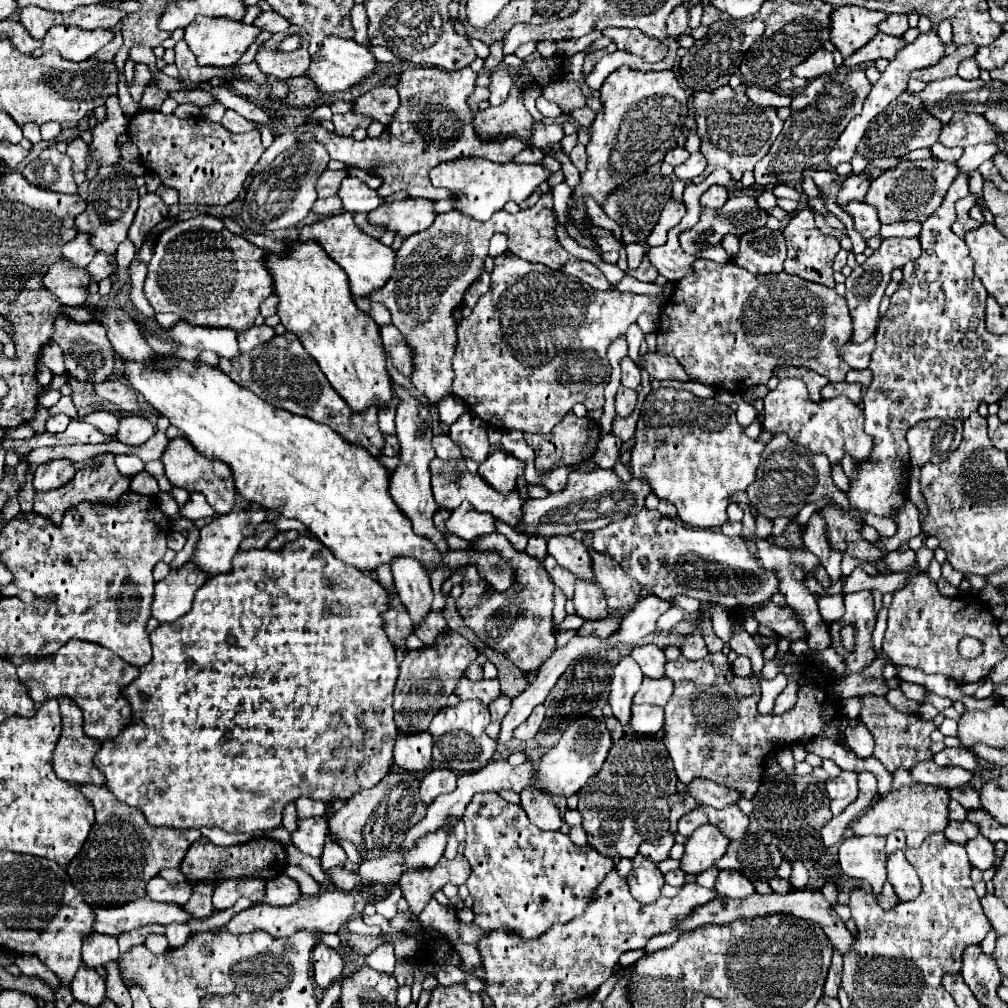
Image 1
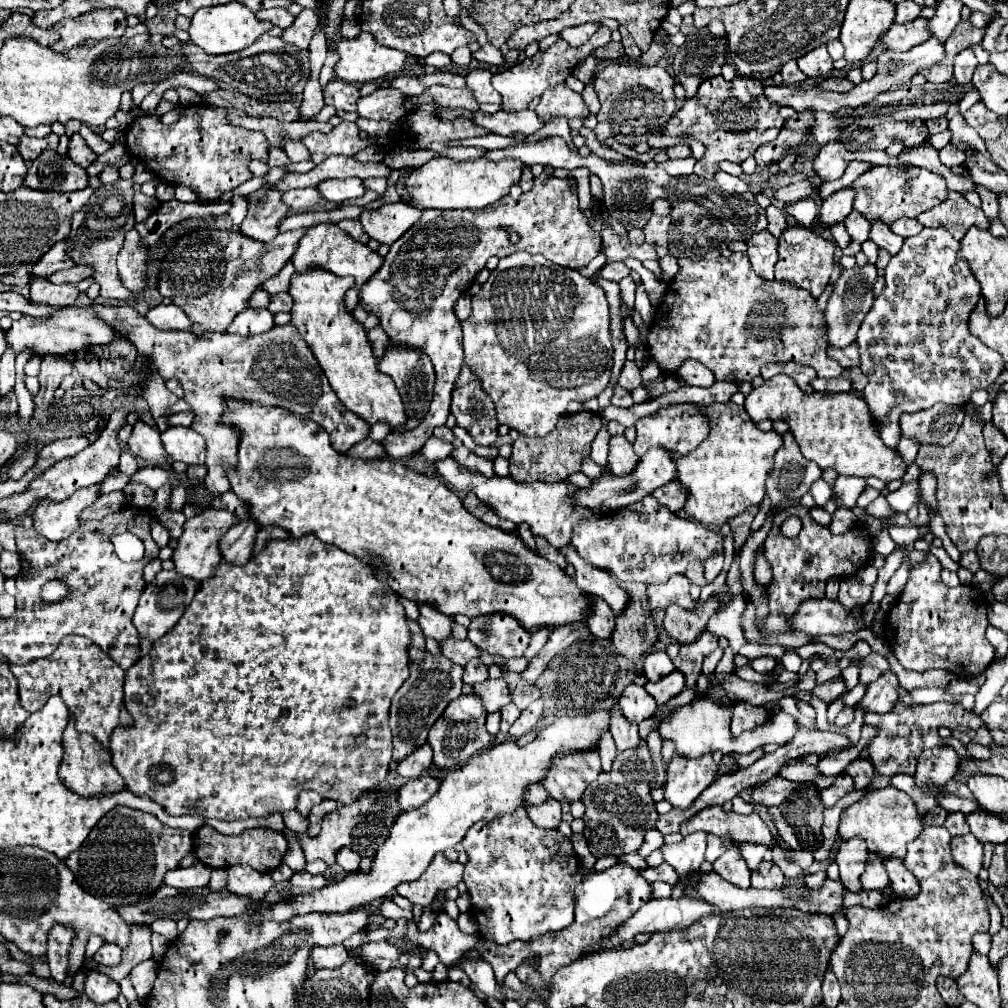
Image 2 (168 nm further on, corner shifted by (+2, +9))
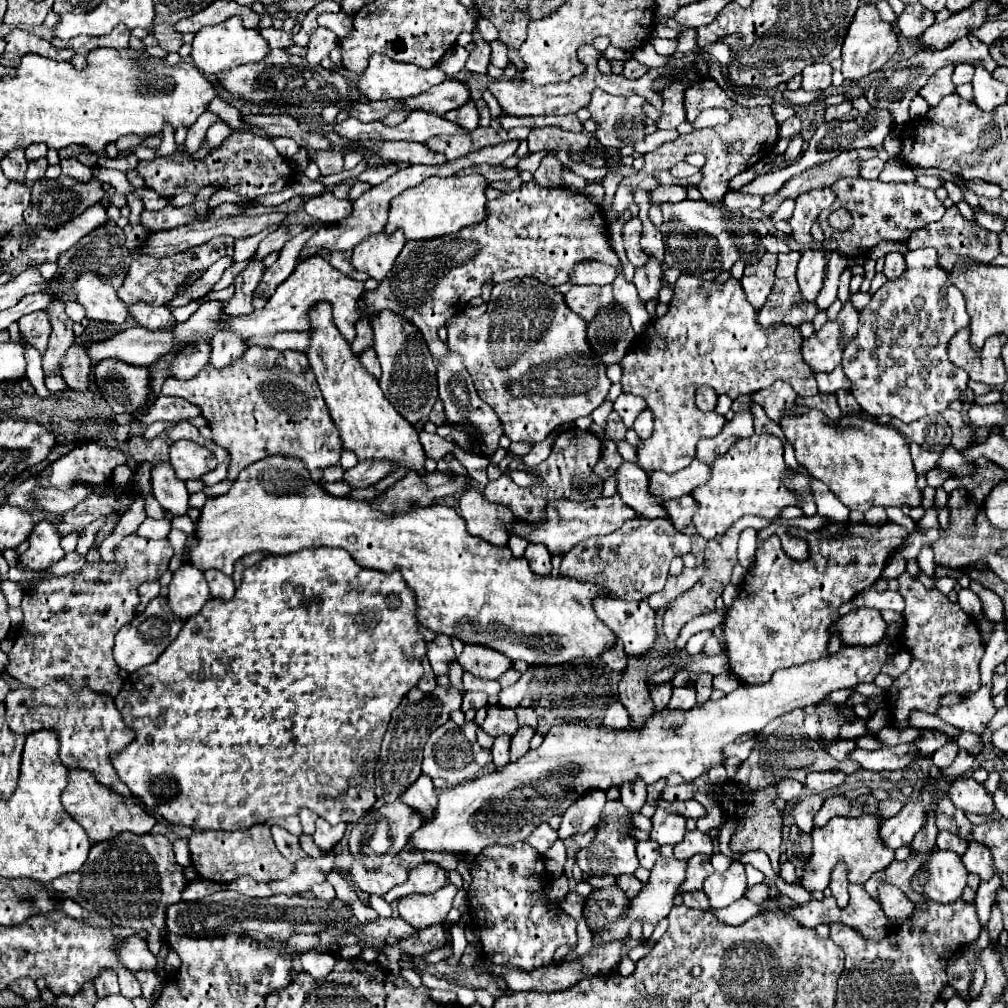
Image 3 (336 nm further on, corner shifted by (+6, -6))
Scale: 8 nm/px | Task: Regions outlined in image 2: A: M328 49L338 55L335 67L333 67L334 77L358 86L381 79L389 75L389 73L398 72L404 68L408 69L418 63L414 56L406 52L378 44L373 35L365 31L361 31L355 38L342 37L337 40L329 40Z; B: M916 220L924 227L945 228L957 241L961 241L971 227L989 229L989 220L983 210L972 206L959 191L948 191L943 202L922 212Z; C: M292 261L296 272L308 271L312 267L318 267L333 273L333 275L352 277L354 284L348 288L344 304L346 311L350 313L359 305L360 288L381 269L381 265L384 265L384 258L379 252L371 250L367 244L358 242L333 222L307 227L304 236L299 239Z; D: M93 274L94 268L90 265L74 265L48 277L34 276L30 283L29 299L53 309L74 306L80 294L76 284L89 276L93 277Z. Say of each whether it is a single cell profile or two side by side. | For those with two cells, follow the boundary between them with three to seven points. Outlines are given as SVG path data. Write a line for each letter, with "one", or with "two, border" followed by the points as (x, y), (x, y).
A: one
B: one
C: one
D: two, border (47, 277), (54, 282), (73, 283), (75, 285)

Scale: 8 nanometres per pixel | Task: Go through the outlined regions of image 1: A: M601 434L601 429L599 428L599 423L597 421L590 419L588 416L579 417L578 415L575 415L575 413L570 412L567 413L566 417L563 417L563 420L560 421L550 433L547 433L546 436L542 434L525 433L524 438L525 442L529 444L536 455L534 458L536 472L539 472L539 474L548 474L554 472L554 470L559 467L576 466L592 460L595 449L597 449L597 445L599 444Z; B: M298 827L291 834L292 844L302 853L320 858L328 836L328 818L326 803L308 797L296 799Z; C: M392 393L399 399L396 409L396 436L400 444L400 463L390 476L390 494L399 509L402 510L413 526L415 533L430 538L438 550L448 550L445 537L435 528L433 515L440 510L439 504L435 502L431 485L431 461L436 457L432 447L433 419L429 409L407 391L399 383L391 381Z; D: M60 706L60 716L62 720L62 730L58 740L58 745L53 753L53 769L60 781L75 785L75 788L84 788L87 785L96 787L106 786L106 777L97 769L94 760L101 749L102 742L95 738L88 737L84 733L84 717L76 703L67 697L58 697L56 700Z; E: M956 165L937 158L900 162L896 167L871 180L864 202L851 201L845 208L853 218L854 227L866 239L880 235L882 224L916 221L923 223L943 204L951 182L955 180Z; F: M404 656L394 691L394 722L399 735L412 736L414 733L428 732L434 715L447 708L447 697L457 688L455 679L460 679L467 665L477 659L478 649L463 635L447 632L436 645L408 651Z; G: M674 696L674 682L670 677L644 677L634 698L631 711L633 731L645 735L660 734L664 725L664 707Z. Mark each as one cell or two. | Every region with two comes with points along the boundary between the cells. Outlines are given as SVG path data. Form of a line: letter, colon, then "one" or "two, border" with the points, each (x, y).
A: one
B: two, border (326, 815), (310, 816), (298, 820)
C: one
D: one
E: two, border (864, 202), (871, 204), (876, 209), (881, 224)
F: one
G: two, border (634, 703), (649, 703), (663, 708)

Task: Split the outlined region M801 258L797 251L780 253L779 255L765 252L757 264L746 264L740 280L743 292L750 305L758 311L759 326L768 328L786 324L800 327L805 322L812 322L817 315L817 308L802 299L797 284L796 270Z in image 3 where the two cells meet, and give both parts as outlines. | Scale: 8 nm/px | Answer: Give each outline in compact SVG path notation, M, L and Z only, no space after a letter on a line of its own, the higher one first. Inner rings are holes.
M797 251L780 253L777 257L775 280L772 293L769 295L765 305L758 311L759 326L768 328L775 325L786 324L792 327L800 327L805 322L812 322L817 315L817 308L808 304L802 299L800 288L797 284L796 270L801 258L801 254Z
M765 252L757 264L746 264L745 271L740 280L743 292L757 311L765 305L772 293L778 255Z

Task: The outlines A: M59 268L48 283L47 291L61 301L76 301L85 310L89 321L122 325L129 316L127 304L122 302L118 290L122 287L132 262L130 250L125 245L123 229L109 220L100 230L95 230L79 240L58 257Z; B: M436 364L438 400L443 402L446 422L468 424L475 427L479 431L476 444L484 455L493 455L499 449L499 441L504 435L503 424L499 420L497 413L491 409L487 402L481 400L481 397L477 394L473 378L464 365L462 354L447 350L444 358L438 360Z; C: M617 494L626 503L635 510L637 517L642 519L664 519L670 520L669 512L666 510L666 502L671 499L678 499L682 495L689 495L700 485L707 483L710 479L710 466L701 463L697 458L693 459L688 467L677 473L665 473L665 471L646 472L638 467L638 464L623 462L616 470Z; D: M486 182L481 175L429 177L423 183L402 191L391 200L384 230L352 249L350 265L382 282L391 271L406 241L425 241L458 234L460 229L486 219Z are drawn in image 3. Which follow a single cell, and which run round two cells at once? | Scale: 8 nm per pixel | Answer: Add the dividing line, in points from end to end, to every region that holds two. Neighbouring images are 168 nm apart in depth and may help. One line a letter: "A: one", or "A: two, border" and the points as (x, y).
A: one
B: one
C: two, border (648, 472), (649, 491), (656, 498), (665, 502)
D: two, border (383, 232), (389, 235), (398, 229), (406, 240)

